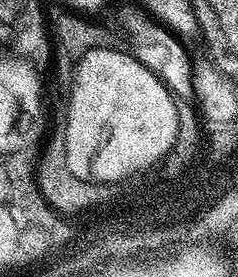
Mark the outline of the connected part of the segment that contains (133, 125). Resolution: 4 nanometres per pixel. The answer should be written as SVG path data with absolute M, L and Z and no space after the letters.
M113 45L92 49L88 53L81 55L73 68L73 83L70 86L70 101L67 105L65 130L67 133L67 160L70 167L73 167L76 176L86 175L101 179L115 179L117 174L137 170L138 167L145 167L146 163L150 163L150 160L157 159L158 155L161 155L162 151L169 147L169 143L173 139L175 127L174 107L171 106L170 99L167 98L169 88L154 76L149 69L145 68L140 61L134 59L125 50L122 51L117 51Z

